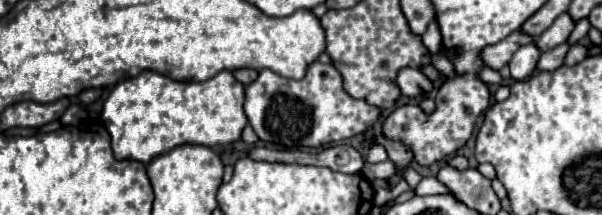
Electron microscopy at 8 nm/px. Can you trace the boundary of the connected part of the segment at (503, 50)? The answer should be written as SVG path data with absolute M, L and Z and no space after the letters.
M516 30L512 32L508 38L500 40L498 44L492 44L492 46L486 46L482 50L482 60L486 66L494 68L494 70L500 70L502 66L506 66L510 62L510 58L514 56L514 52L520 48L520 46L526 46L526 44L532 44L534 38L522 30Z

